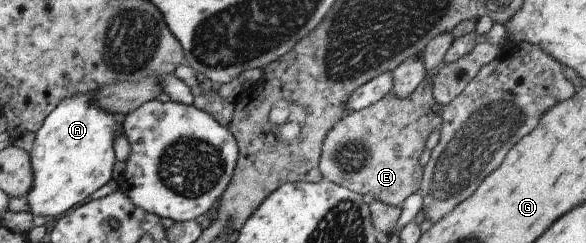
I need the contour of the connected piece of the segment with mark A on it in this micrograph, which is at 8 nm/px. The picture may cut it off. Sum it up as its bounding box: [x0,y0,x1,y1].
[24,90,122,216]

